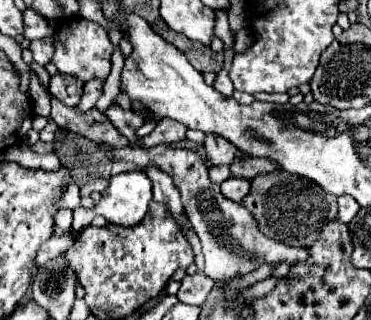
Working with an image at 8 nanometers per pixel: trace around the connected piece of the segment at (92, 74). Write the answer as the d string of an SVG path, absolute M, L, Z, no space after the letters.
M83 17L77 19L63 19L53 35L55 55L53 63L59 69L59 73L77 77L79 81L91 81L91 79L107 79L111 69L111 53L113 45L107 37L107 31L91 21L85 21Z

